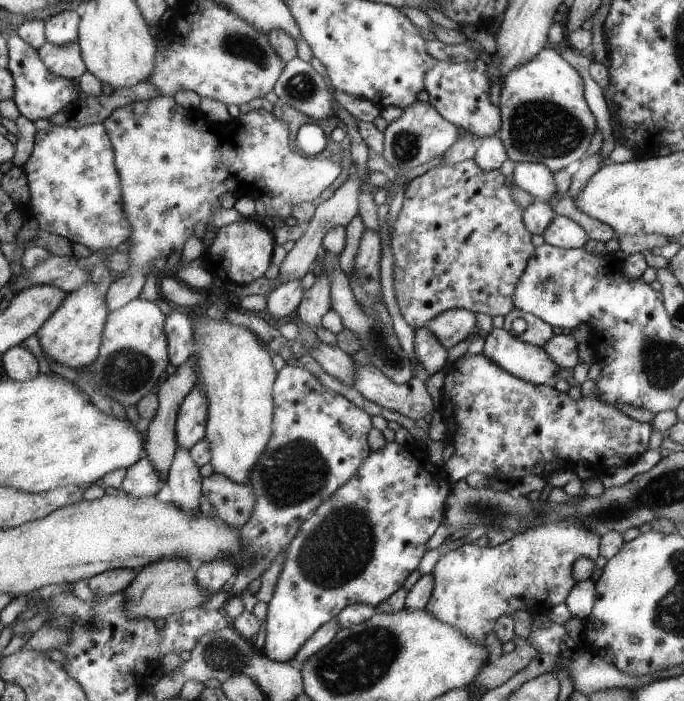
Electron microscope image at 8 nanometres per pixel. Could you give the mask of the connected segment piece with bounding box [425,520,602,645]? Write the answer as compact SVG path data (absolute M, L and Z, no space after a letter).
M564 520L518 533L496 547L465 543L454 551L445 552L431 570L435 578L435 588L425 610L466 633L477 645L484 645L484 640L492 632L498 616L512 616L521 607L530 612L536 610L548 614L554 606L565 602L568 593L577 583L572 577L572 565L582 556L595 561L600 555L601 540L602 537L594 529L588 529L586 524L578 525L575 521Z

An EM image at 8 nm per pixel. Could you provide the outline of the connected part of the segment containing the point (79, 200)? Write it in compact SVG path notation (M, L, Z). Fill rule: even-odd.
M104 123L76 128L54 125L52 130L40 131L34 154L24 170L31 192L27 207L41 230L64 236L73 243L84 244L92 251L114 251L119 244L129 240L131 222L123 209L123 185L115 165L115 147Z

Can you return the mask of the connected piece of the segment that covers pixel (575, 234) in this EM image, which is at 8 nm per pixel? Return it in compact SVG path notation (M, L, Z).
M558 214L545 228L543 237L549 245L567 249L582 247L589 239L586 231L576 221Z

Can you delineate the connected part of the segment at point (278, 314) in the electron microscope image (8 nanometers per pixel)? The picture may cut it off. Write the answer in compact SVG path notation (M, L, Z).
M300 280L288 281L274 289L267 296L266 312L279 319L294 315L305 295Z

